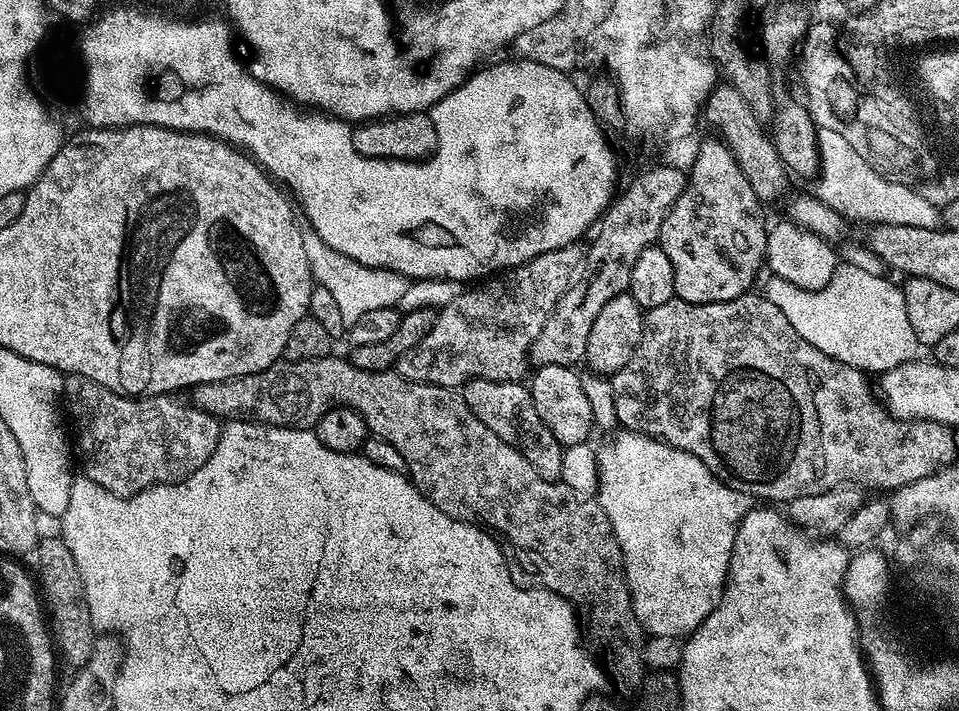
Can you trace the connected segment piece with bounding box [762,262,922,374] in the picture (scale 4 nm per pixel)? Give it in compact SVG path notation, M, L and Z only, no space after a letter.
M844 262L836 269L829 284L816 292L799 289L798 286L791 285L782 277L773 274L768 278L768 285L762 288L763 295L767 296L770 302L774 302L774 306L778 306L782 314L786 314L786 322L790 322L790 326L794 326L794 330L798 330L798 334L806 338L806 342L810 342L810 346L818 346L822 354L849 364L852 368L858 368L865 374L883 374L894 366L902 366L917 359L919 352L916 351L921 351L922 345L914 334L914 326L910 326L903 291L897 285L895 288L886 277L879 276L876 272L867 272L856 264Z

